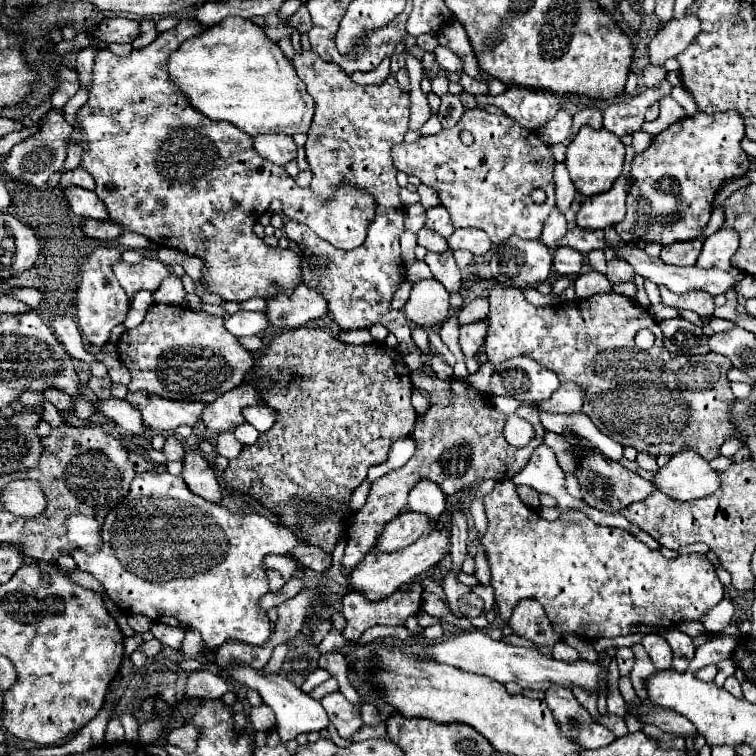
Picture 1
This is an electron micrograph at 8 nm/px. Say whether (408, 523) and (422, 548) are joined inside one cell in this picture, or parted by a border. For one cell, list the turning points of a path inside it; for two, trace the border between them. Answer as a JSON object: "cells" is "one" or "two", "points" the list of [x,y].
{"cells":"two","points":[[376,546],[382,552],[390,553],[401,550],[406,546],[410,546],[410,544],[414,544],[418,538],[435,530],[439,525]]}

